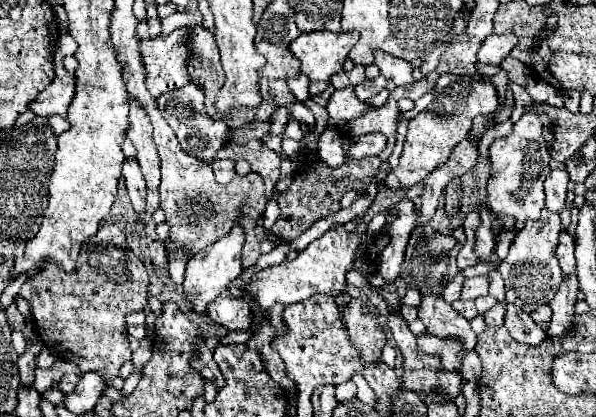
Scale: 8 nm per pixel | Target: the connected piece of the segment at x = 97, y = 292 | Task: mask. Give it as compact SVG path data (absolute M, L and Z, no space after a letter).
M103 225L93 237L85 239L83 243L85 245L81 245L77 269L73 273L65 273L57 263L47 263L33 279L27 279L23 283L19 295L29 303L37 333L43 345L53 355L75 363L81 369L81 373L99 373L105 381L105 387L111 387L111 381L119 375L121 365L131 361L125 317L133 311L141 311L147 305L149 275L141 259L127 247L125 231L121 231L115 225Z

